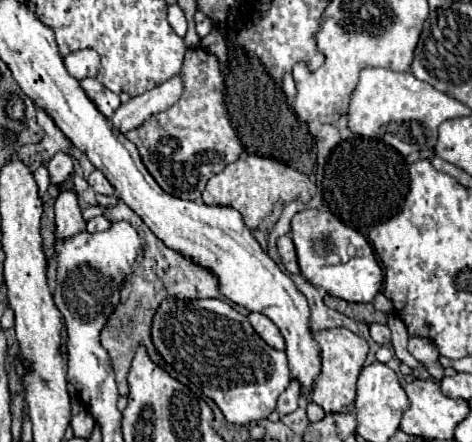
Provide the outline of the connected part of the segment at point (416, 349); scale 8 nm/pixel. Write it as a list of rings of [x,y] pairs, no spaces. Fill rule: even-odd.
[[[410,337],[408,341],[408,353],[414,355],[432,375],[434,381],[442,381],[444,377],[444,369],[438,365],[438,349],[434,347],[434,343],[430,339],[422,339],[422,337]]]

